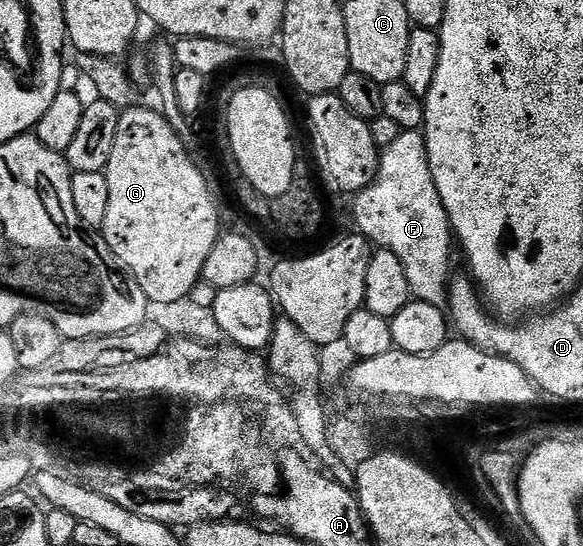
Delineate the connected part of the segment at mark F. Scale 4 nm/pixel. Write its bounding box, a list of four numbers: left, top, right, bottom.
[352,130,451,308]

